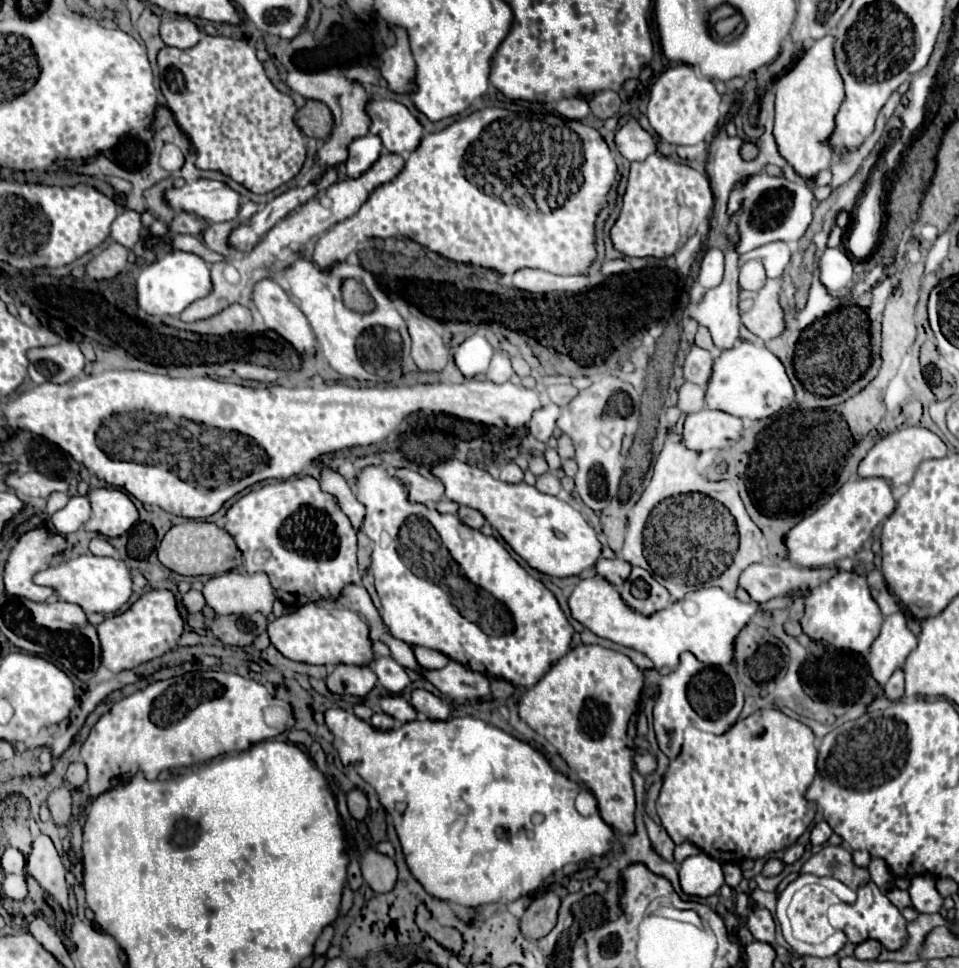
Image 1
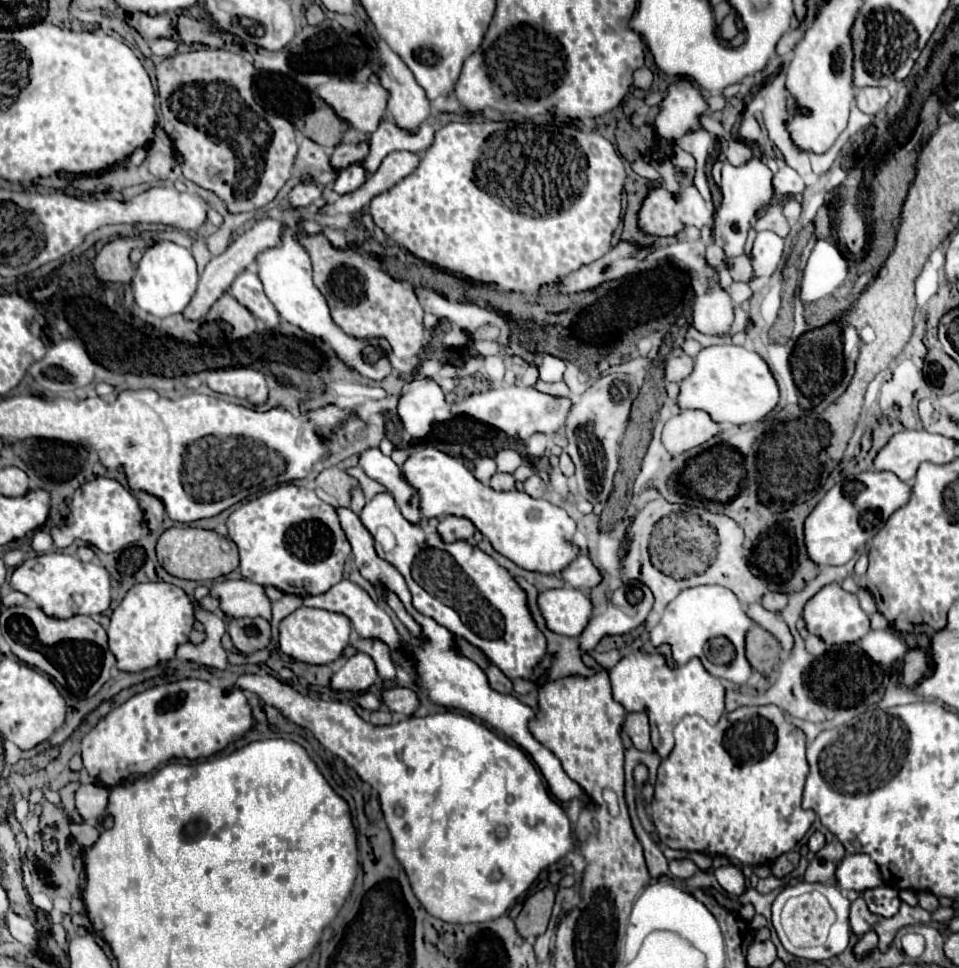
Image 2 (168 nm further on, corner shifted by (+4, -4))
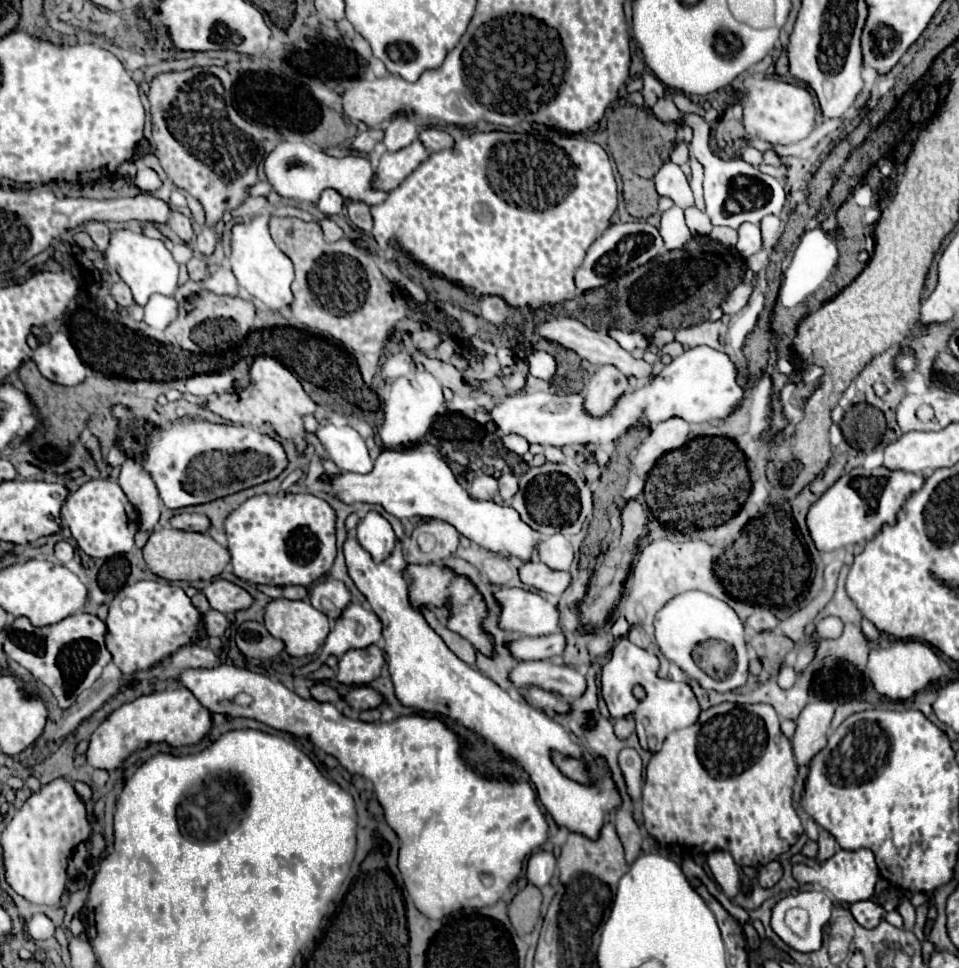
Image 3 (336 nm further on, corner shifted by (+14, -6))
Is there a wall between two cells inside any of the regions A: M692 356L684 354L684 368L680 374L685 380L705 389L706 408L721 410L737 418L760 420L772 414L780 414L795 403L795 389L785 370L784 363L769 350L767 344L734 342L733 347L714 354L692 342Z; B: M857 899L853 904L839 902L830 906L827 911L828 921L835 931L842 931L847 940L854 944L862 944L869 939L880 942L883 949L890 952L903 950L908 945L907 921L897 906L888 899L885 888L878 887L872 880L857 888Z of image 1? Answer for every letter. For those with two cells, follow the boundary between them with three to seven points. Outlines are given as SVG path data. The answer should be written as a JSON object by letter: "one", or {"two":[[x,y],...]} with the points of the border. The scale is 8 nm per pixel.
{"A":{"two":[[716,354],[713,360],[710,380],[705,388]]},"B":"one"}

